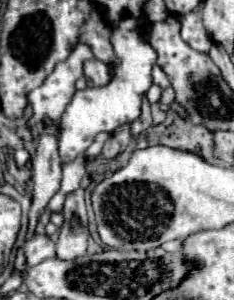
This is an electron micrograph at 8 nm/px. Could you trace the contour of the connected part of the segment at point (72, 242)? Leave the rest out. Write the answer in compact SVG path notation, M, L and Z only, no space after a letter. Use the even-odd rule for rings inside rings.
M64 223L60 227L60 237L56 243L56 253L58 259L78 259L86 255L86 241L88 241L88 231L72 231L70 223Z

